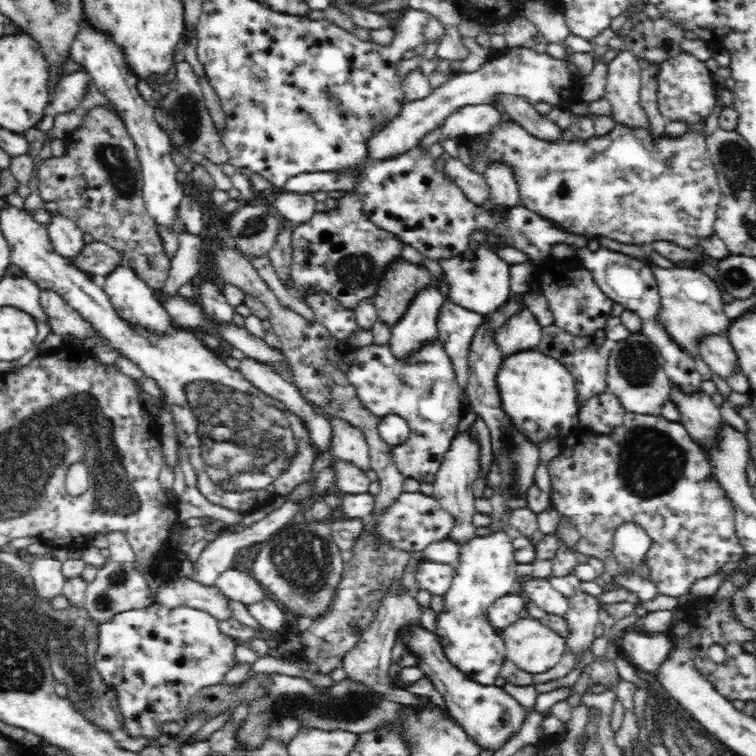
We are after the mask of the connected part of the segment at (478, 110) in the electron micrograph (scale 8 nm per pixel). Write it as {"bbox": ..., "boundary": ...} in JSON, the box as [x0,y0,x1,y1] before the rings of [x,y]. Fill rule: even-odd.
{"bbox":[420,104,501,146],"boundary":[[[468,104],[450,114],[438,128],[428,132],[420,143],[430,146],[435,142],[442,142],[442,140],[484,136],[496,124],[499,124],[500,119],[501,113],[494,107],[494,104]]]}

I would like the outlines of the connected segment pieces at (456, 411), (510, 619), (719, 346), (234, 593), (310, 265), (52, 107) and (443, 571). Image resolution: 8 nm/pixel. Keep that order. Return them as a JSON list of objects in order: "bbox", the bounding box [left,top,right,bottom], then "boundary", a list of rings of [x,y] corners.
[{"bbox":[343,336,462,482],"boundary":[[[439,336],[426,339],[413,351],[401,357],[394,353],[390,342],[355,347],[343,369],[345,379],[353,386],[361,407],[370,415],[380,418],[388,413],[394,413],[406,419],[410,427],[408,439],[389,449],[392,460],[400,472],[405,477],[414,477],[420,482],[434,482],[436,471],[445,459],[444,455],[451,448],[454,438],[458,435],[456,428],[462,420],[462,391],[457,383],[452,361],[445,351],[442,339]]]},{"bbox":[487,592,524,630],"boundary":[[[518,592],[502,593],[488,606],[487,618],[492,626],[503,630],[505,626],[520,620],[524,608],[524,600]]]},{"bbox":[700,336,737,380],"boundary":[[[710,336],[700,344],[700,356],[710,370],[722,380],[728,380],[736,374],[737,356],[723,336]]]},{"bbox":[214,566,267,604],"boundary":[[[233,566],[226,567],[218,574],[214,586],[222,595],[240,600],[244,604],[267,595],[253,576]]]},{"bbox":[292,193,403,308],"boundary":[[[348,193],[333,210],[315,212],[310,220],[293,226],[292,273],[298,294],[306,285],[327,290],[341,298],[343,306],[356,308],[360,298],[370,298],[376,292],[378,277],[392,257],[400,257],[403,243],[391,233],[378,229],[360,211],[360,199]]]},{"bbox":[43,70,90,114],"boundary":[[[74,70],[66,75],[65,80],[58,84],[58,94],[49,104],[48,108],[43,110],[43,114],[70,114],[78,108],[82,102],[83,88],[86,82],[90,80],[89,76],[82,70]]]},{"bbox":[416,560,456,596],"boundary":[[[426,560],[418,566],[416,580],[419,588],[426,589],[432,594],[443,596],[448,592],[456,565]]]}]

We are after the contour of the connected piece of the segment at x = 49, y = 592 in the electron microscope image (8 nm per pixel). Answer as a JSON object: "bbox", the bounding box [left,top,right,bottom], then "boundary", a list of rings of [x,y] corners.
{"bbox":[31,556,66,603],"boundary":[[[45,556],[36,560],[31,567],[31,576],[34,582],[34,592],[44,603],[49,603],[52,598],[61,596],[66,578],[60,572],[61,562],[54,556]]]}

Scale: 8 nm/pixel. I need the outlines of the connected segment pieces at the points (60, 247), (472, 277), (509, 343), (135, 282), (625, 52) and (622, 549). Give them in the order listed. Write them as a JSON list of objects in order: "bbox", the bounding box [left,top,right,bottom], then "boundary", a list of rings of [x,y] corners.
[{"bbox":[46,212,83,255],"boundary":[[[49,212],[46,233],[52,248],[61,255],[73,255],[83,244],[83,231],[76,220],[58,212]]]},{"bbox":[437,240,513,314],"boundary":[[[471,240],[460,254],[439,258],[437,261],[440,268],[446,273],[450,289],[448,300],[480,314],[494,312],[496,308],[502,307],[508,300],[509,286],[513,277],[508,270],[509,264],[500,258],[495,250],[490,250]]]},{"bbox":[496,307,543,355],"boundary":[[[526,307],[509,314],[496,328],[496,341],[503,355],[521,348],[534,348],[540,344],[543,327],[538,318]]]},{"bbox":[103,260,173,331],"boundary":[[[122,260],[106,273],[103,290],[122,317],[158,331],[173,329],[170,325],[170,313],[166,312],[166,309],[158,303],[156,292],[149,287],[145,280],[140,279],[138,273],[130,265],[122,263]]]},{"bbox":[603,48,648,125],"boundary":[[[621,48],[606,63],[603,97],[611,104],[611,115],[615,121],[628,125],[648,123],[646,112],[640,102],[640,67],[637,57],[628,49]]]},{"bbox":[612,523,657,602],"boundary":[[[632,523],[622,524],[614,536],[614,559],[619,571],[612,575],[615,587],[629,589],[642,602],[652,600],[657,594],[654,582],[644,578],[642,557],[649,547],[649,538],[643,528]]]}]

